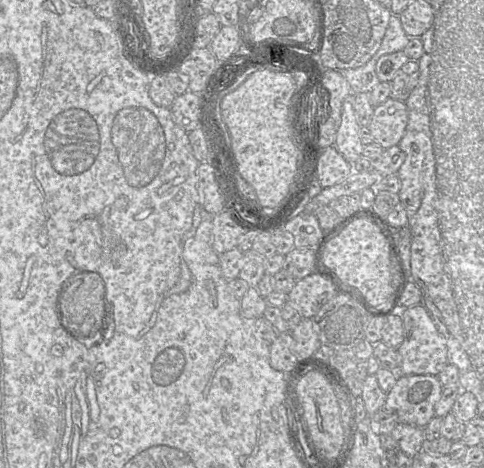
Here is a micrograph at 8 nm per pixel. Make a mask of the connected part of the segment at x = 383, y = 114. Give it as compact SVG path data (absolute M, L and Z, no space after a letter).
M388 98L376 105L368 125L375 143L384 149L399 145L407 126L405 101Z

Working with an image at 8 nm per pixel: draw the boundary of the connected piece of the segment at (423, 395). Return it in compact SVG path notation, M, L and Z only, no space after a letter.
M398 374L394 387L386 394L384 408L392 411L398 418L398 423L405 423L424 428L435 415L443 386L438 376L434 375L403 375Z

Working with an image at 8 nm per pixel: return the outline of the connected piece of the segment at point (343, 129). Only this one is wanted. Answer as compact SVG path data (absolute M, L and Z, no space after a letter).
M354 94L348 95L343 102L341 124L337 131L335 146L350 163L356 162L363 156L360 126L354 109Z

